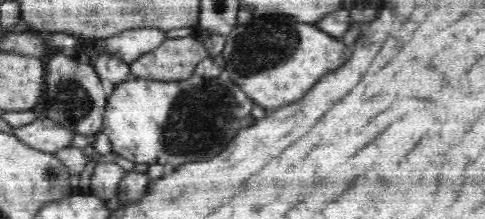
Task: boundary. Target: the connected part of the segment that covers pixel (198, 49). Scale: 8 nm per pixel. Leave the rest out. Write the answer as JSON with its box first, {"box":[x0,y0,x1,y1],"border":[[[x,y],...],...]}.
{"box":[129,37,207,81],"border":[[[195,37],[165,39],[154,51],[130,62],[129,68],[133,77],[182,81],[192,77],[196,65],[207,56],[205,45]]]}

